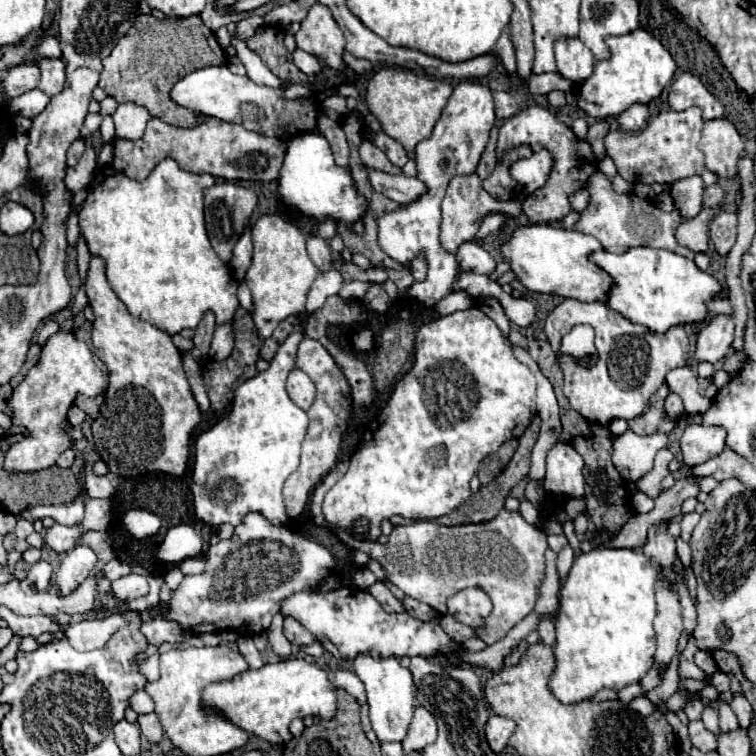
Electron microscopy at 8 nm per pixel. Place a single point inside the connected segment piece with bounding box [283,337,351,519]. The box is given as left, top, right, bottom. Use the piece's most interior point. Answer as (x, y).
(328, 415)

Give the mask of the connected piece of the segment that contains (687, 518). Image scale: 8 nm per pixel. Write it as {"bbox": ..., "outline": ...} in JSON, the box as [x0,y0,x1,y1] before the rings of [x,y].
{"bbox":[680,512,701,543],"outline":[[[691,512],[683,515],[683,518],[680,522],[681,526],[681,537],[689,543],[689,539],[691,539],[691,531],[695,529],[695,525],[699,523],[701,515],[697,512]]]}

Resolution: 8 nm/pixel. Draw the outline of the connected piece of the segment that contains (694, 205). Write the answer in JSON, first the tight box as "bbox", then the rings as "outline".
{"bbox":[671,175,703,217],"outline":[[[693,175],[681,181],[675,181],[671,185],[671,197],[675,201],[675,207],[683,217],[695,217],[703,209],[703,181],[701,177]]]}

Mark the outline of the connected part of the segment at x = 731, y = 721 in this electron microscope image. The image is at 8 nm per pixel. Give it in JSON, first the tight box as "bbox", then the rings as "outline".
{"bbox":[709,701,739,733],"outline":[[[711,701],[709,705],[719,713],[719,723],[721,723],[721,731],[723,731],[723,733],[739,729],[737,717],[735,717],[735,713],[731,711],[731,707],[729,707],[725,701]]]}

